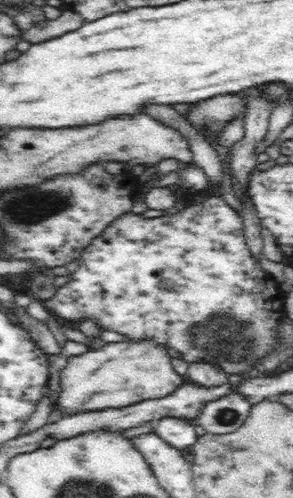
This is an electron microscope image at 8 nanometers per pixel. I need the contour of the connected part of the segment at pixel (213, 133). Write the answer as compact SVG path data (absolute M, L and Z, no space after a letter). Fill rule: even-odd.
M243 91L210 97L189 105L189 111L183 115L190 127L197 129L209 145L217 145L227 123L245 118L247 113L247 95Z

